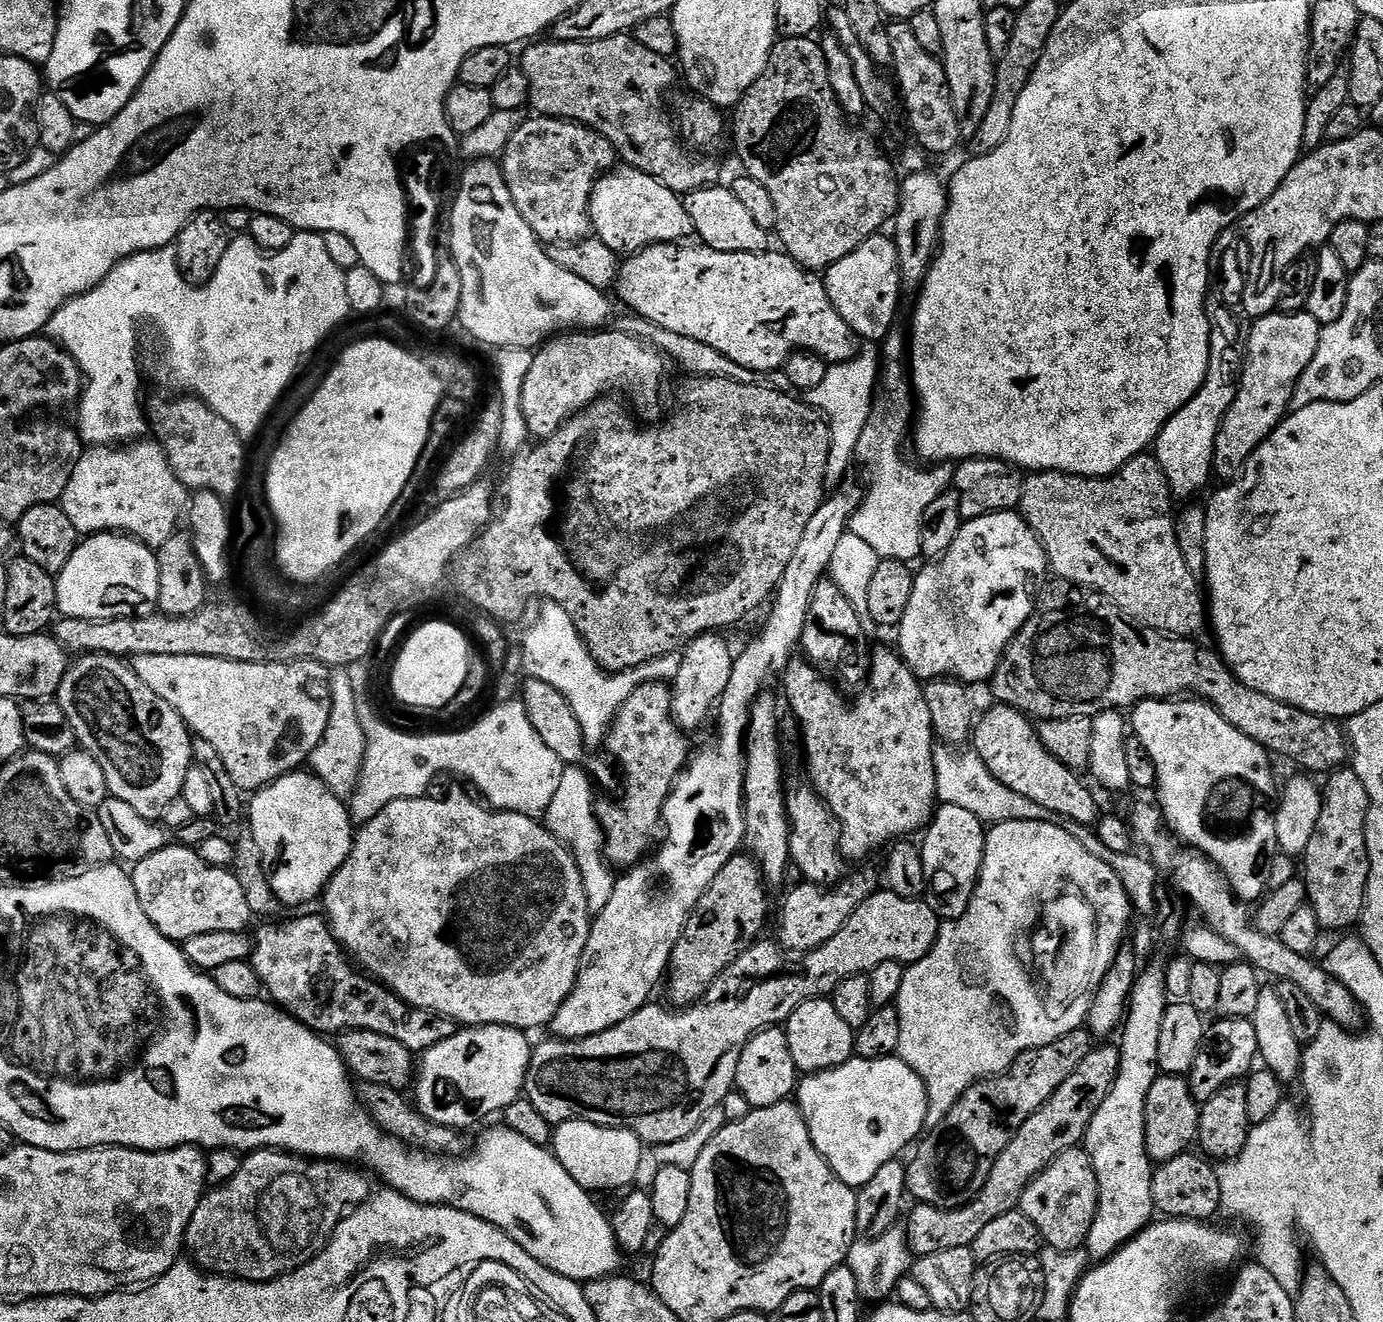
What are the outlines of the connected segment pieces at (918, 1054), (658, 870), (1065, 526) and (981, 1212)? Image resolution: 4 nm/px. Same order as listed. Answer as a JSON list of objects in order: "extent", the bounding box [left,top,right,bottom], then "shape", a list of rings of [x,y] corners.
[{"extent":[894,820,1110,1129],"shape":[[[1011,820],[1010,822],[993,824],[987,829],[984,838],[984,865],[966,914],[962,914],[957,920],[946,920],[941,923],[940,933],[930,950],[930,954],[926,954],[926,958],[922,958],[918,963],[905,967],[902,986],[894,1001],[894,1007],[902,1026],[902,1035],[898,1038],[898,1055],[902,1062],[906,1062],[906,1066],[910,1066],[910,1070],[914,1070],[914,1074],[918,1074],[918,1078],[922,1078],[922,1082],[926,1086],[926,1094],[928,1095],[926,1124],[929,1129],[939,1126],[942,1118],[946,1118],[946,1114],[950,1114],[950,1110],[956,1105],[958,1098],[962,1098],[962,1094],[966,1094],[966,1090],[970,1086],[974,1086],[979,1080],[989,1080],[991,1076],[1004,1075],[1023,1052],[1038,1046],[1046,1046],[1050,1042],[1062,1038],[1062,1034],[1066,1034],[1072,1029],[1073,1021],[1055,1020],[1048,1013],[1048,1008],[1044,1005],[1044,1000],[1040,997],[1040,992],[1036,989],[1031,974],[1024,969],[1023,962],[1016,957],[1016,940],[1012,935],[1015,934],[1016,928],[1022,927],[1031,918],[1032,903],[1035,902],[1036,895],[1047,884],[1052,884],[1055,880],[1069,880],[1069,885],[1072,886],[1084,884],[1084,880],[1092,880],[1092,872],[1104,872],[1104,876],[1108,876],[1109,869],[1110,866],[1106,866],[1106,862],[1102,862],[1102,858],[1094,858],[1094,854],[1090,854],[1090,850],[1086,850],[1086,846],[1082,846],[1082,842],[1075,840],[1074,834],[1066,834],[1066,830],[1062,830],[1059,824],[1051,824],[1041,820]]]},{"extent":[550,483,864,1040],"shape":[[[841,483],[836,493],[829,495],[820,509],[806,522],[806,530],[802,530],[802,538],[791,556],[786,570],[776,585],[772,609],[768,612],[768,621],[764,629],[757,634],[744,648],[744,653],[737,655],[732,661],[730,682],[726,682],[726,690],[720,696],[720,702],[714,712],[714,720],[720,723],[720,733],[716,740],[709,742],[705,748],[691,753],[683,772],[676,777],[670,794],[664,803],[662,832],[664,836],[658,847],[647,858],[632,865],[617,879],[614,886],[614,898],[606,905],[606,910],[595,913],[590,930],[590,938],[586,942],[586,950],[580,959],[578,978],[574,982],[574,990],[562,1002],[558,1014],[554,1014],[550,1025],[551,1035],[561,1040],[581,1040],[594,1034],[602,1034],[618,1022],[626,1022],[630,1014],[634,1014],[653,999],[652,991],[661,984],[669,971],[672,962],[672,951],[702,894],[714,882],[714,874],[726,866],[730,857],[737,855],[744,844],[744,738],[748,730],[748,719],[752,713],[752,703],[764,691],[764,683],[771,672],[783,673],[793,659],[792,644],[799,645],[804,635],[804,627],[808,625],[808,607],[814,594],[814,586],[829,575],[834,549],[842,542],[844,533],[849,531],[849,517],[857,511],[864,498],[861,485]]]},{"extent":[1018,454,1206,638],"shape":[[[1141,454],[1135,456],[1128,464],[1125,464],[1120,471],[1112,476],[1097,478],[1095,476],[1071,476],[1065,472],[1033,472],[1027,477],[1022,486],[1022,498],[1018,509],[1026,523],[1033,528],[1044,546],[1044,555],[1048,558],[1048,568],[1056,571],[1055,575],[1062,580],[1068,580],[1072,584],[1079,584],[1087,590],[1100,592],[1107,600],[1113,600],[1129,616],[1138,621],[1142,626],[1153,628],[1163,632],[1166,636],[1179,636],[1181,638],[1199,637],[1199,632],[1206,628],[1206,600],[1202,595],[1202,588],[1198,585],[1198,577],[1186,570],[1186,562],[1182,559],[1182,550],[1178,550],[1178,538],[1176,537],[1176,521],[1174,519],[1174,498],[1168,490],[1160,463],[1155,455]]]},{"extent":[906,1042,1120,1257],"shape":[[[1112,1042],[1101,1044],[1104,1044],[1101,1048],[1100,1045],[1093,1047],[1092,1052],[1086,1054],[1086,1058],[1082,1058],[1082,1066],[1078,1066],[1078,1070],[1074,1070],[1074,1074],[1070,1074],[1070,1078],[1066,1078],[1066,1082],[1062,1082],[1062,1086],[1058,1086],[1058,1090],[1054,1090],[1052,1097],[1038,1111],[1030,1114],[1030,1118],[1026,1118],[1026,1122],[1022,1122],[1022,1126],[1018,1130],[1018,1134],[1014,1134],[1010,1146],[1006,1146],[1006,1150],[1002,1150],[1002,1154],[998,1154],[998,1158],[990,1170],[990,1178],[986,1178],[984,1188],[975,1200],[971,1200],[969,1204],[963,1204],[961,1208],[935,1208],[922,1203],[915,1205],[916,1209],[909,1214],[908,1224],[906,1223],[908,1248],[913,1257],[929,1256],[942,1250],[971,1248],[974,1238],[978,1238],[979,1232],[989,1222],[994,1222],[994,1218],[1002,1218],[1002,1214],[1019,1209],[1020,1199],[1026,1186],[1030,1186],[1032,1179],[1043,1168],[1048,1168],[1050,1162],[1054,1162],[1054,1158],[1058,1158],[1058,1154],[1077,1147],[1083,1141],[1086,1130],[1090,1126],[1090,1118],[1094,1118],[1098,1106],[1102,1106],[1102,1102],[1106,1102],[1106,1094],[1110,1094],[1110,1090],[1114,1086],[1114,1078],[1118,1074],[1120,1065],[1119,1047]]]}]

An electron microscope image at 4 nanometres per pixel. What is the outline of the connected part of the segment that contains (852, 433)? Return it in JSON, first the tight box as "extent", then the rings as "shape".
{"extent":[806,342,880,469],"shape":[[[872,342],[861,343],[851,360],[829,367],[822,383],[806,393],[808,405],[828,421],[828,429],[832,435],[832,449],[828,462],[835,462],[837,466],[845,469],[853,463],[858,440],[866,427],[867,419],[870,418],[879,366],[880,348]]]}

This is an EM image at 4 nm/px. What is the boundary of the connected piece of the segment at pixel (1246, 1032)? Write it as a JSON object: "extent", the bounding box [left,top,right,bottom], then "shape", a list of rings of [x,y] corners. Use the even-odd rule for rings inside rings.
{"extent":[1186,1016,1260,1106],"shape":[[[1226,1016],[1217,1021],[1217,1024],[1209,1023],[1205,1027],[1198,1058],[1194,1058],[1194,1066],[1186,1077],[1197,1104],[1201,1106],[1214,1098],[1214,1094],[1218,1094],[1218,1090],[1222,1090],[1227,1084],[1243,1081],[1257,1067],[1260,1054],[1258,1034],[1251,1019]]]}

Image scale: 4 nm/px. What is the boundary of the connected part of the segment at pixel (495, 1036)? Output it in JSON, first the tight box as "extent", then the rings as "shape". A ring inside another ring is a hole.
{"extent":[414,1024,534,1130],"shape":[[[477,1024],[461,1027],[444,1042],[426,1050],[418,1060],[418,1071],[414,1076],[414,1107],[432,1124],[441,1124],[447,1128],[465,1130],[472,1128],[479,1120],[487,1116],[503,1113],[510,1102],[521,1099],[524,1090],[524,1079],[530,1066],[534,1047],[523,1031],[510,1026],[497,1024]]]}

